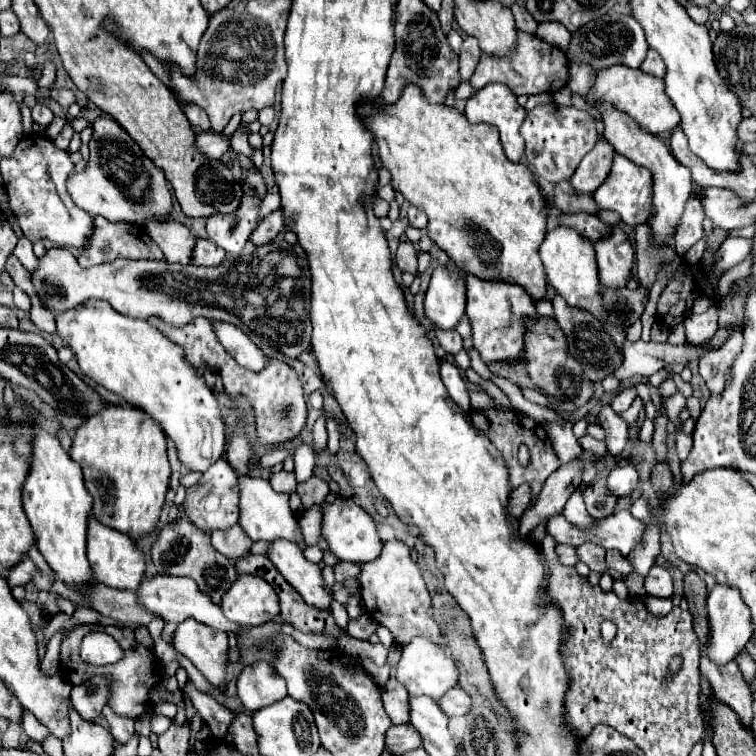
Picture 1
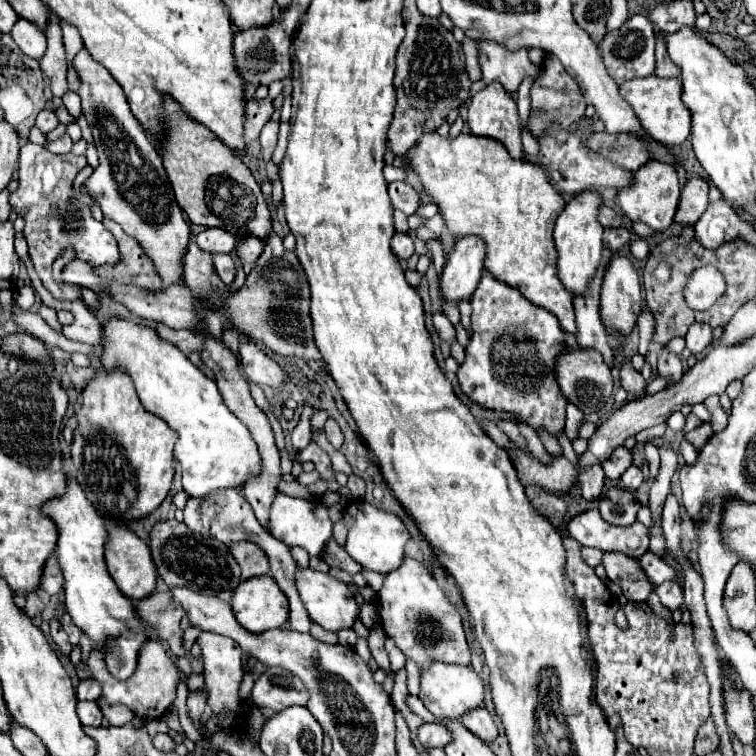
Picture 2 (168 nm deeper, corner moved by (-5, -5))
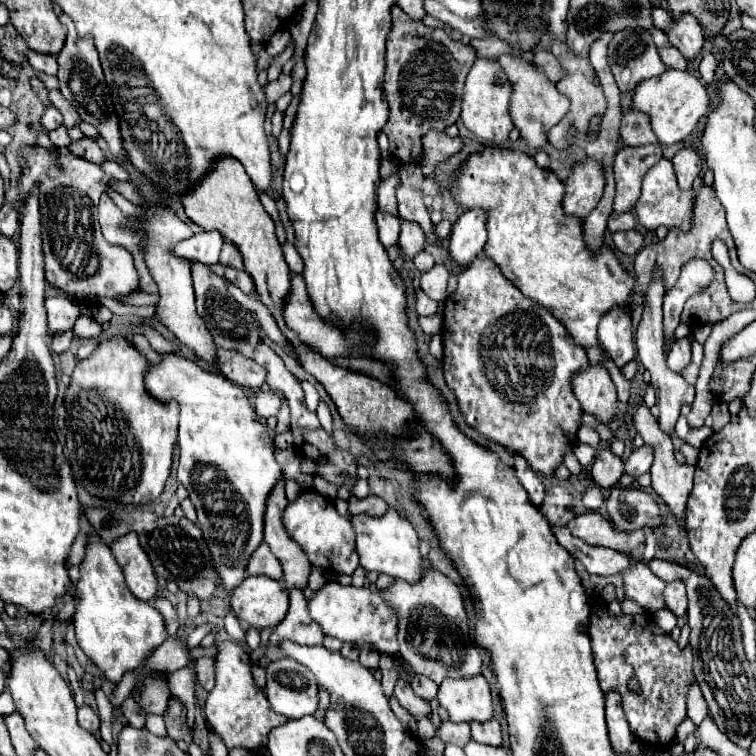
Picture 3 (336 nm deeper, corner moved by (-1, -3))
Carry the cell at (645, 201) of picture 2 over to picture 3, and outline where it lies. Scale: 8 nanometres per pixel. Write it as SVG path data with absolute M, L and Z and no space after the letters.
M662 158L658 164L654 164L646 172L642 196L634 208L634 214L636 214L638 222L648 230L656 230L658 226L666 226L666 228L678 228L682 232L688 232L692 226L692 216L694 216L694 200L696 200L694 190L678 188L672 162Z

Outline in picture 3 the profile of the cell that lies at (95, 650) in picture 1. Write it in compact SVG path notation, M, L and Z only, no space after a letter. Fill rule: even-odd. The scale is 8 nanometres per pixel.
M90 532L86 560L82 562L82 578L78 582L78 598L80 598L80 602L76 606L76 614L72 620L74 628L76 628L76 640L78 640L80 648L84 650L84 654L100 668L100 672L104 674L104 678L108 682L120 682L126 672L136 672L136 670L144 668L148 664L148 658L154 654L154 648L158 648L168 638L162 614L152 604L140 602L138 598L132 596L132 592L128 592L122 570L120 570L118 562L114 560L112 550L100 540L100 536L96 532ZM118 600L122 600L120 610L118 610L118 606L114 606ZM98 602L104 602L104 606L100 608Z

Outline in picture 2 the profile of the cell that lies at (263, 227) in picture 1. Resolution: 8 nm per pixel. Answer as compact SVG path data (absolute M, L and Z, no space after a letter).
M248 236L240 242L238 246L238 256L242 258L242 262L250 262L254 264L258 260L258 256L262 254L266 242L262 238L256 238L256 236Z

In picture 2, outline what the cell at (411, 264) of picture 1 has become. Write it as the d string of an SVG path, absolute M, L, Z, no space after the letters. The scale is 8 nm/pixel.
M396 232L394 238L392 238L392 252L394 252L398 258L408 260L408 258L414 254L414 240L412 240L408 234Z

